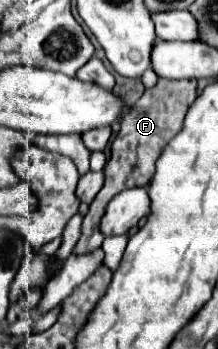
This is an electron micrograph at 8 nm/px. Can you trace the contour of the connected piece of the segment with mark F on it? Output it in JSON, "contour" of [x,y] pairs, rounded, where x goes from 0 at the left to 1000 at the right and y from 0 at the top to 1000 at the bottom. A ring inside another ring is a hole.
{"contour":[[[734,223],[725,241],[697,258],[670,258],[651,281],[606,304],[606,315],[569,332],[560,367],[514,407],[514,447],[477,481],[486,521],[477,539],[440,556],[431,579],[413,585],[404,613],[385,619],[376,636],[376,670],[367,688],[349,693],[330,728],[413,728],[440,711],[468,705],[468,665],[459,665],[459,625],[477,619],[486,585],[560,544],[578,539],[624,539],[624,533],[679,533],[697,504],[706,504],[706,470],[752,430],[752,418],[826,378],[853,315],[872,298],[899,287],[899,229],[761,229]]]}

